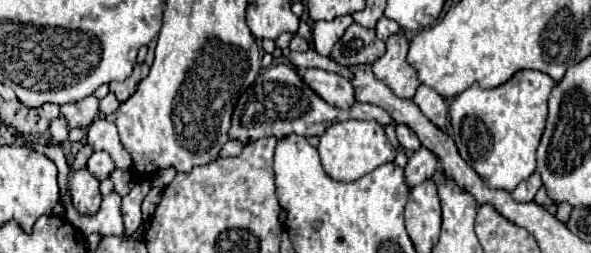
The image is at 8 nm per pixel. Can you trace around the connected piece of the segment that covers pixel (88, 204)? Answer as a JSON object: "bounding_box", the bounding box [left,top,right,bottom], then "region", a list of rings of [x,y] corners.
{"bounding_box":[69,171,101,215],"region":[[[75,171],[69,181],[71,191],[71,203],[79,211],[79,215],[95,215],[101,205],[101,193],[99,193],[99,181],[87,171]]]}

